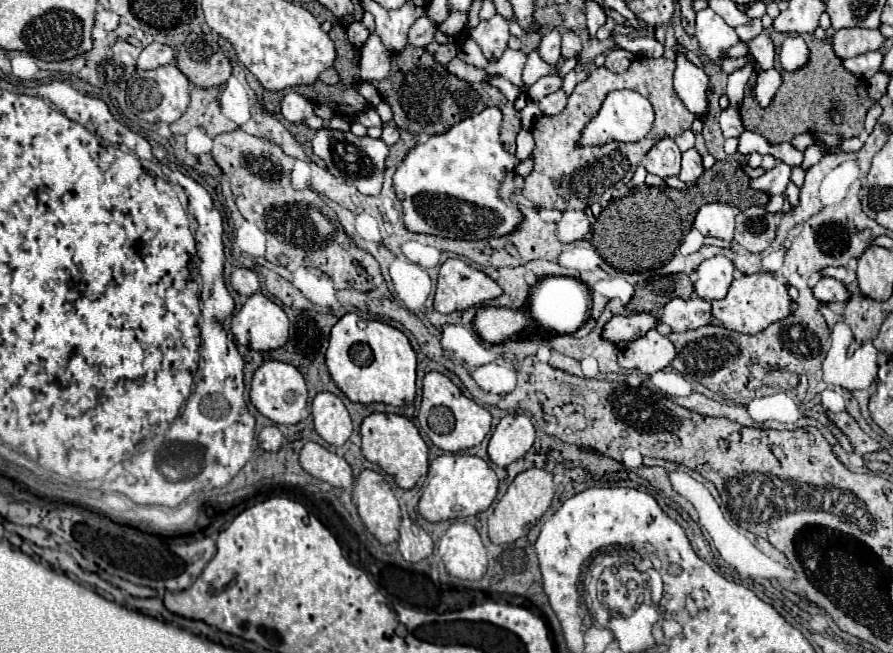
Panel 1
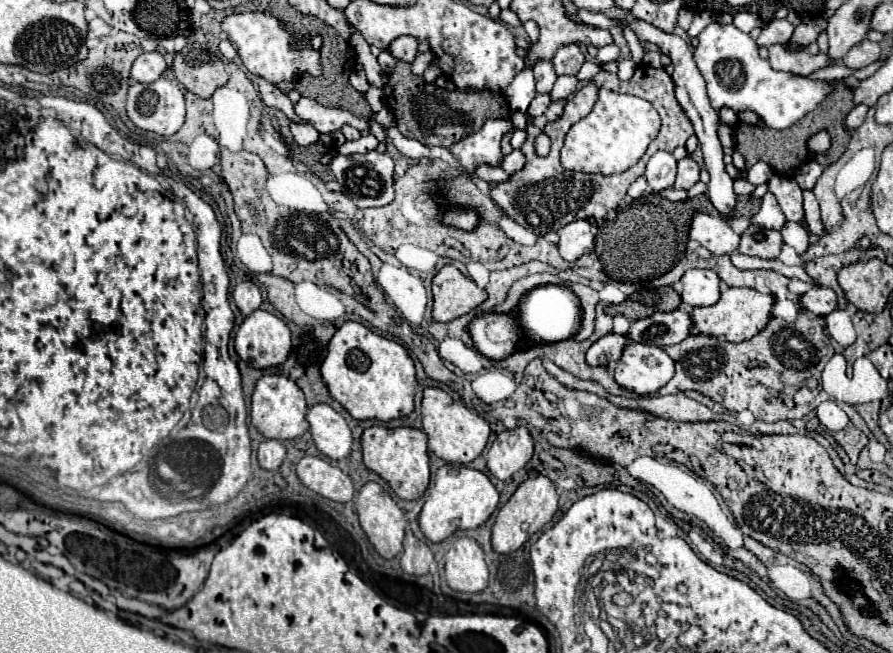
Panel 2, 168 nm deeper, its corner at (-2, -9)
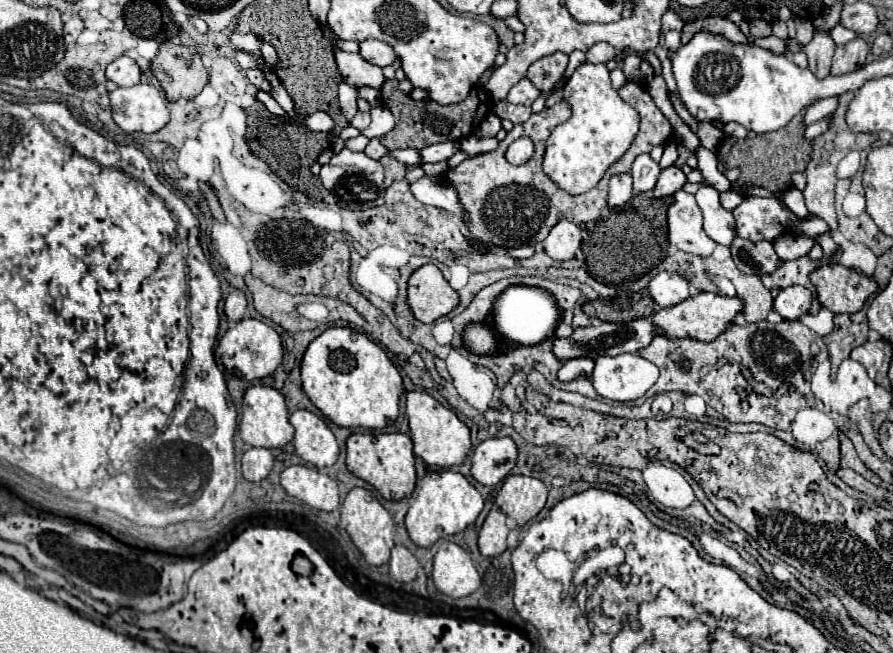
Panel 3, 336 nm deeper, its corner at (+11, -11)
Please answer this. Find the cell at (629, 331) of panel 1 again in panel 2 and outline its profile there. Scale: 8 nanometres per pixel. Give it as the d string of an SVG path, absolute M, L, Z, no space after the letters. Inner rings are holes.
M608 333L600 337L586 353L588 365L610 365L614 363L620 355L622 349L628 345L628 337L620 333Z

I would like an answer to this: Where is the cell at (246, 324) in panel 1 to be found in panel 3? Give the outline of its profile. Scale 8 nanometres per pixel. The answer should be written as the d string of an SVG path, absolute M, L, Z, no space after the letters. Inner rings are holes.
M249 317L227 329L215 349L215 355L221 359L227 371L239 371L247 381L253 381L271 375L279 367L283 361L283 345L279 333L271 325Z

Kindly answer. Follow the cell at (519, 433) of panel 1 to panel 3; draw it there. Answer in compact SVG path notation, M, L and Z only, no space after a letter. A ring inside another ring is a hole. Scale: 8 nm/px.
M511 437L487 439L479 443L471 457L471 475L481 485L497 485L515 467L517 447Z

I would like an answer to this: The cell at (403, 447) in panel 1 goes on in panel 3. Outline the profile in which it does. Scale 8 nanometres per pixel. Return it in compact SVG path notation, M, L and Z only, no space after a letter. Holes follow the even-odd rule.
M353 433L347 439L347 469L373 485L387 501L409 497L415 489L415 457L409 435L403 433Z

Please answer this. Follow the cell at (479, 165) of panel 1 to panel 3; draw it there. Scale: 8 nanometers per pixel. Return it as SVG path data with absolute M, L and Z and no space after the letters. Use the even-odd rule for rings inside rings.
M489 115L479 127L479 137L495 137L499 131L501 131L501 119L497 115Z

